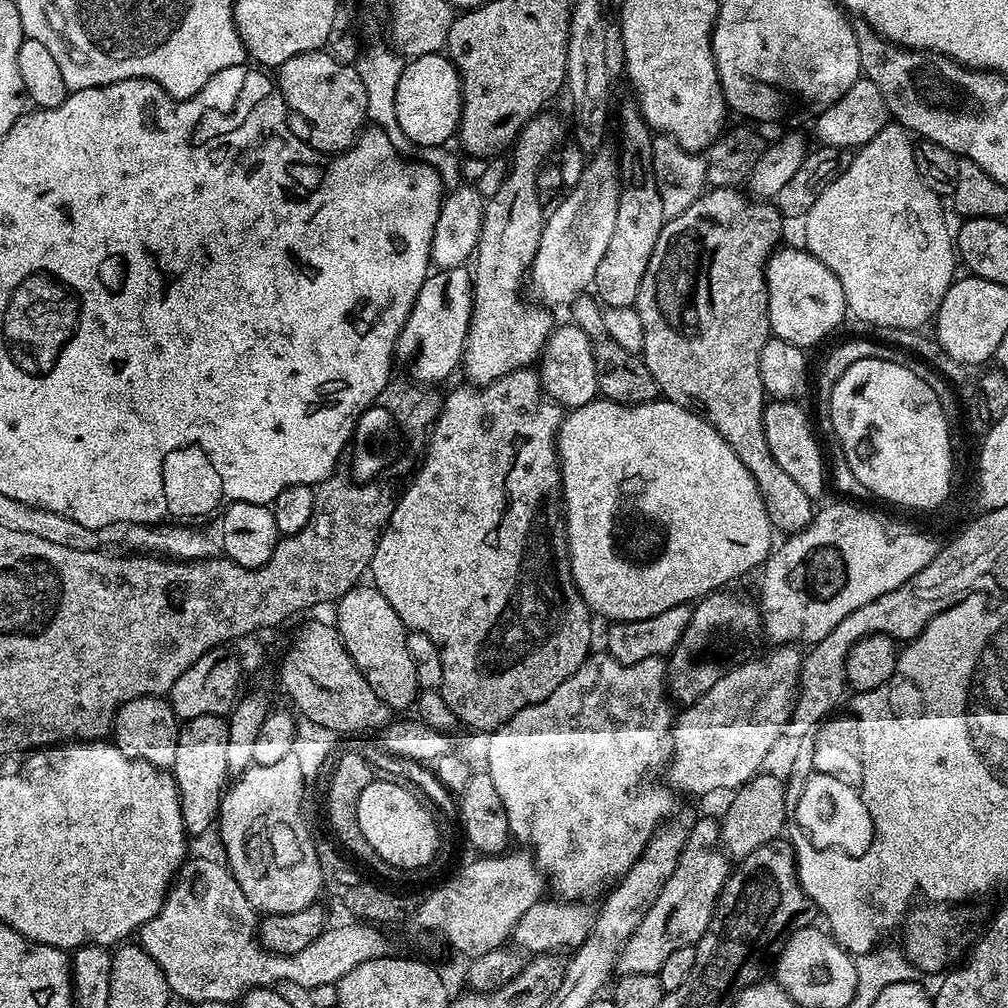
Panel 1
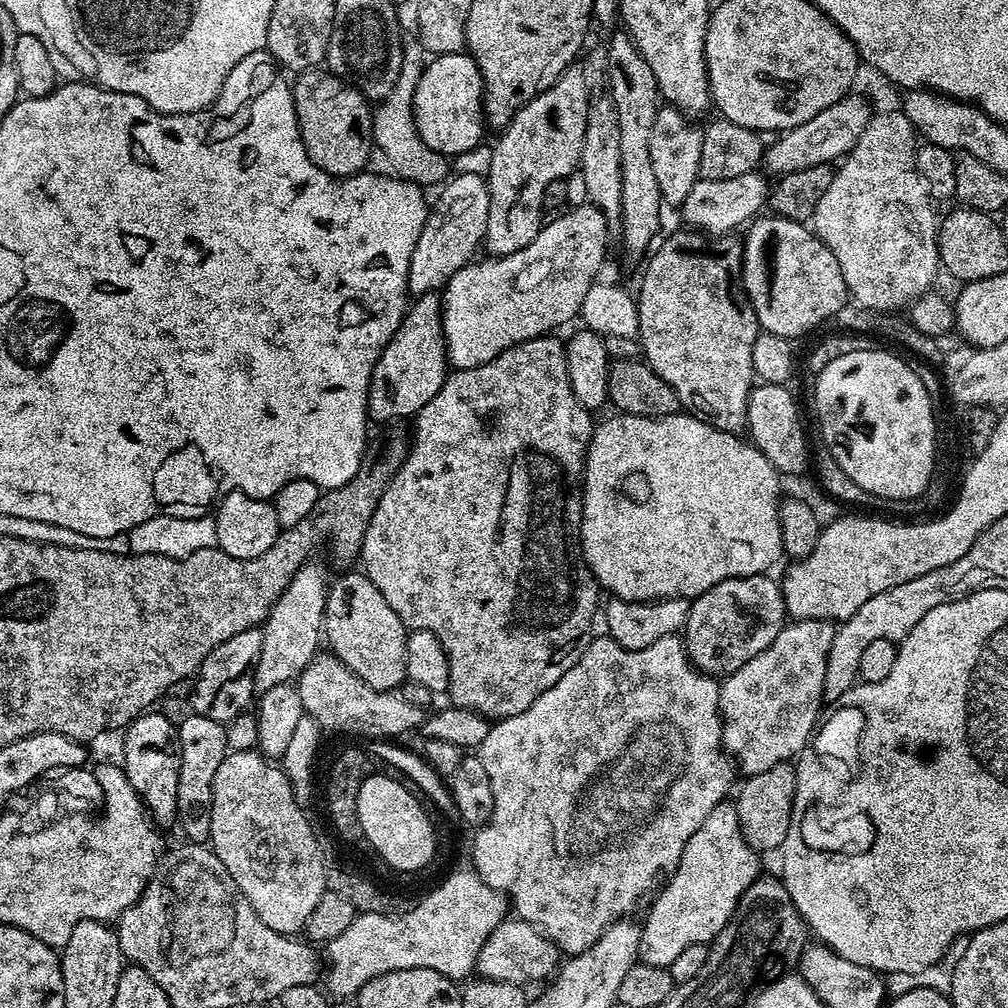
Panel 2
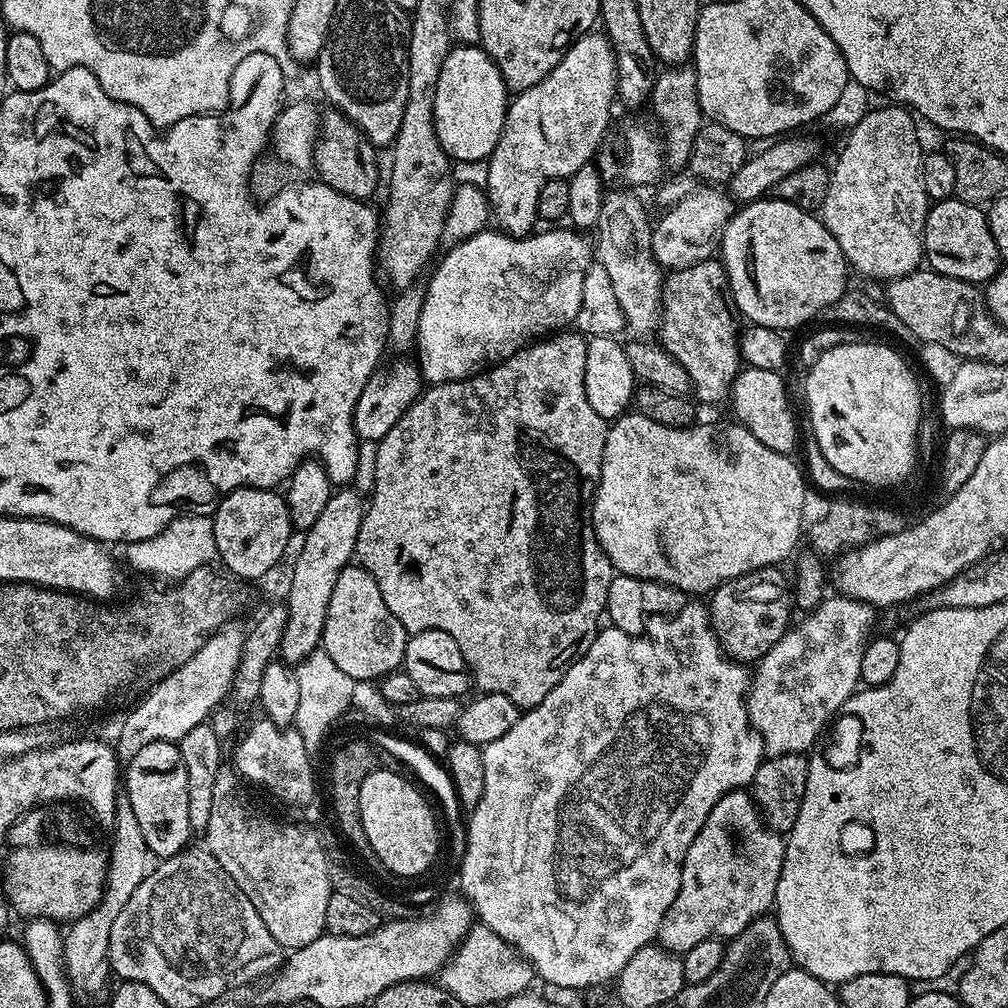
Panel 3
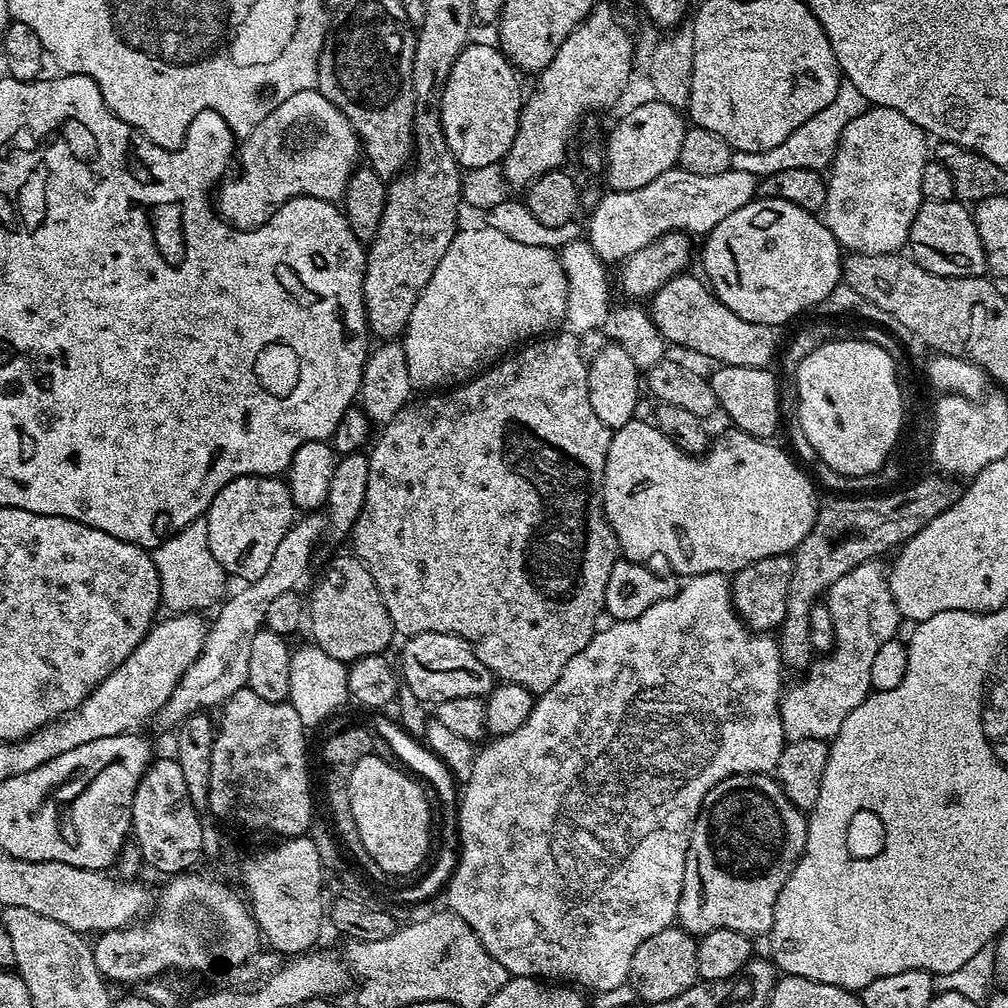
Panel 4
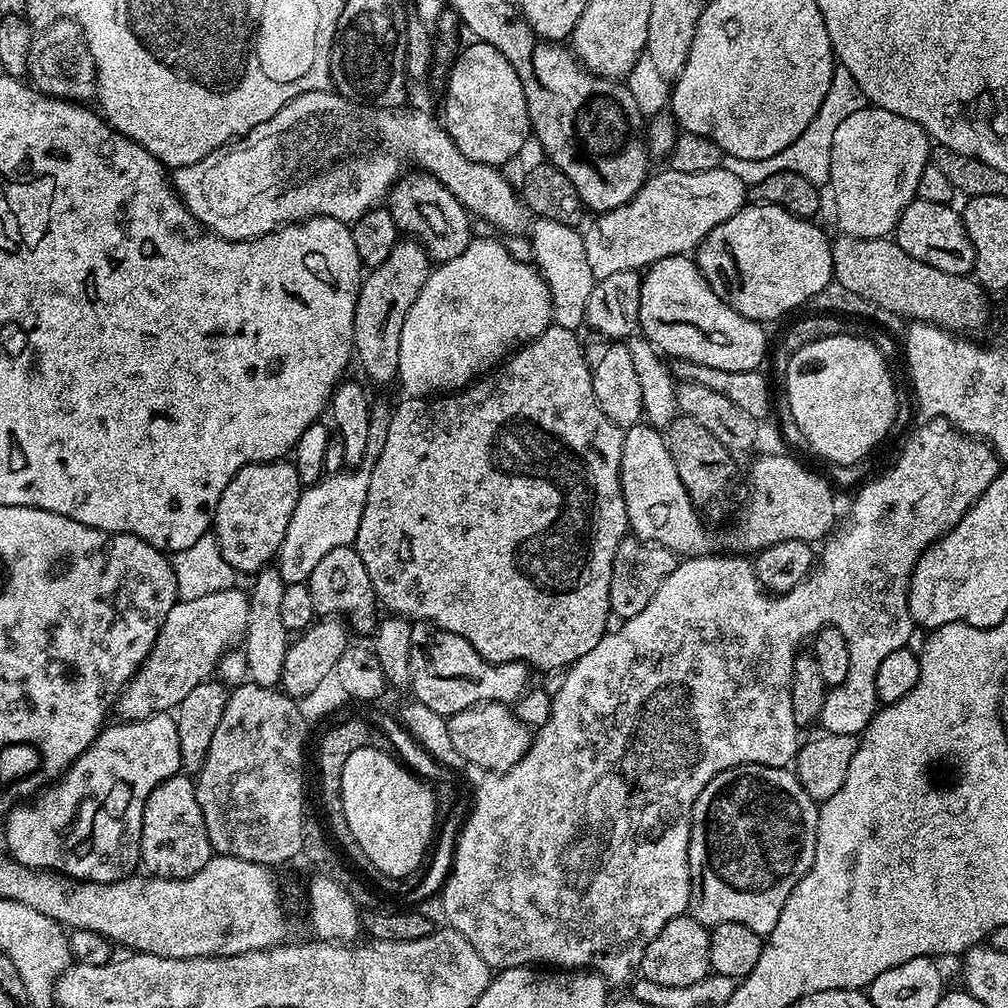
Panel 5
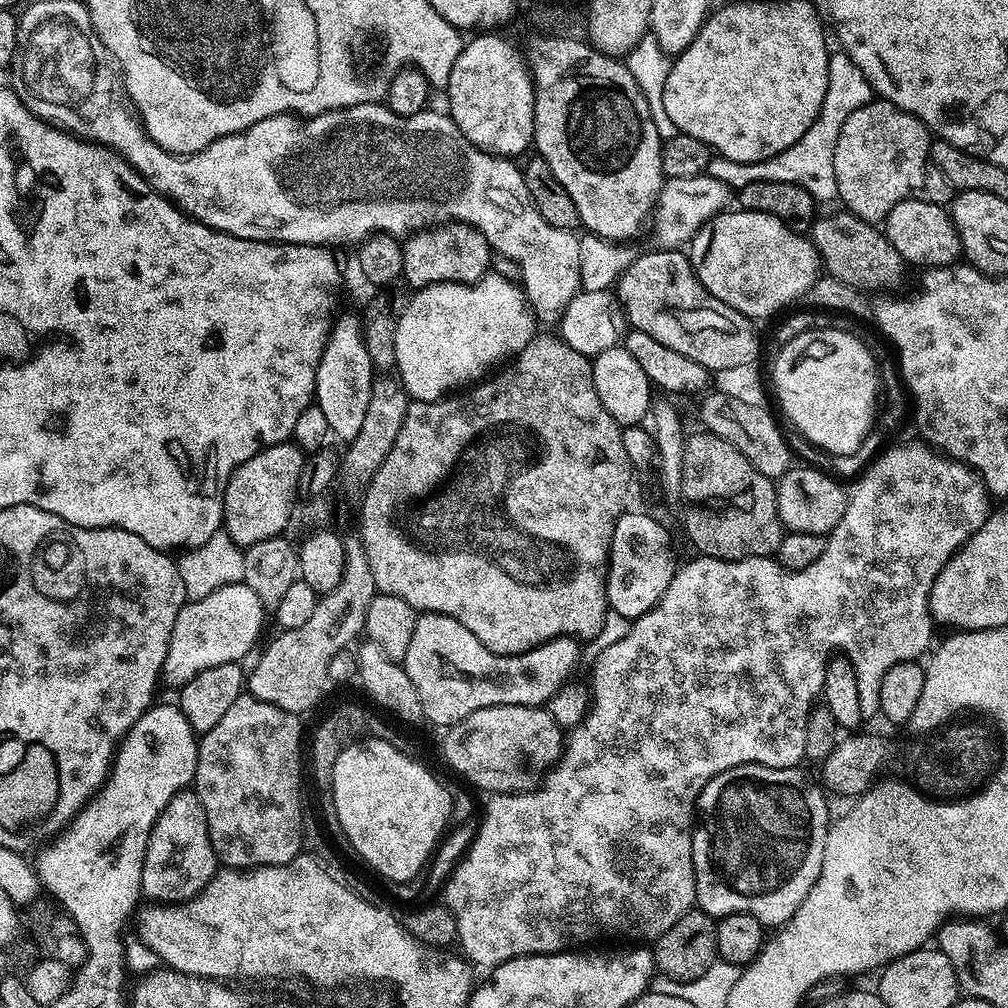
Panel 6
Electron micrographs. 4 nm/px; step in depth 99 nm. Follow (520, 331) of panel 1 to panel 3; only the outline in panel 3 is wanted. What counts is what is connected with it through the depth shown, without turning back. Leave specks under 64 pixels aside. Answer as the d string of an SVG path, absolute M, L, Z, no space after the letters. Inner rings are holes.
M593 30L586 33L584 36L579 36L578 39L565 50L562 62L558 62L558 66L554 66L554 70L550 70L550 74L546 74L546 78L542 78L542 82L538 82L526 90L515 93L515 95L511 97L508 105L508 113L506 114L506 122L504 123L504 133L498 142L498 146L494 146L491 156L487 159L488 185L486 187L491 215L494 217L494 220L497 220L497 222L501 224L497 225L499 225L507 235L523 238L537 227L535 224L538 224L538 217L536 214L538 210L538 194L542 194L542 186L546 186L548 180L569 178L573 176L580 167L584 167L590 163L593 159L592 155L599 150L600 143L603 142L604 135L608 132L608 119L612 116L612 100L614 104L616 99L616 55L610 46L607 36L600 30Z

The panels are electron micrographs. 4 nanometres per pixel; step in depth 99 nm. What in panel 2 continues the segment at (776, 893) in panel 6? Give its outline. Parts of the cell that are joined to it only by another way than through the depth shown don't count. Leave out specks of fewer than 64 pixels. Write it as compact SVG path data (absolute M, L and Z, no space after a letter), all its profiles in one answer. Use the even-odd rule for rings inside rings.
M735 803L714 806L702 826L694 830L690 842L686 842L686 850L682 850L676 869L655 893L656 901L648 917L642 920L639 959L650 966L667 969L686 946L711 944L736 913L744 891L761 875L760 860L744 840Z

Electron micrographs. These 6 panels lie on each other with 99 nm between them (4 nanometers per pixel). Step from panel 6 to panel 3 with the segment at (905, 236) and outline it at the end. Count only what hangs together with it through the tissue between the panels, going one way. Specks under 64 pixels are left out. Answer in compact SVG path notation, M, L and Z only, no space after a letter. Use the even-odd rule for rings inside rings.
M955 198L935 201L929 207L924 223L923 259L933 272L977 286L987 285L999 272L1002 257L998 246L994 246L985 209Z

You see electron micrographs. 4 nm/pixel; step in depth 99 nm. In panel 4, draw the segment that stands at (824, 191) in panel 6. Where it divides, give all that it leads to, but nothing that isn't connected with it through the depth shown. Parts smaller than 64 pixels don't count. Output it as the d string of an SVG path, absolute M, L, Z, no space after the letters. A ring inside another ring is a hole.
M841 79L838 94L834 94L834 102L818 110L814 118L806 118L806 122L802 122L802 126L798 126L798 130L794 130L794 134L786 138L786 142L782 142L782 146L774 146L774 150L762 152L733 151L731 167L757 178L778 174L778 170L814 170L823 173L831 169L842 138L842 130L846 130L846 126L850 126L850 122L854 122L854 118L858 118L858 114L865 112L869 106L868 99L862 94L862 90L858 90L858 86L854 86L854 82Z

